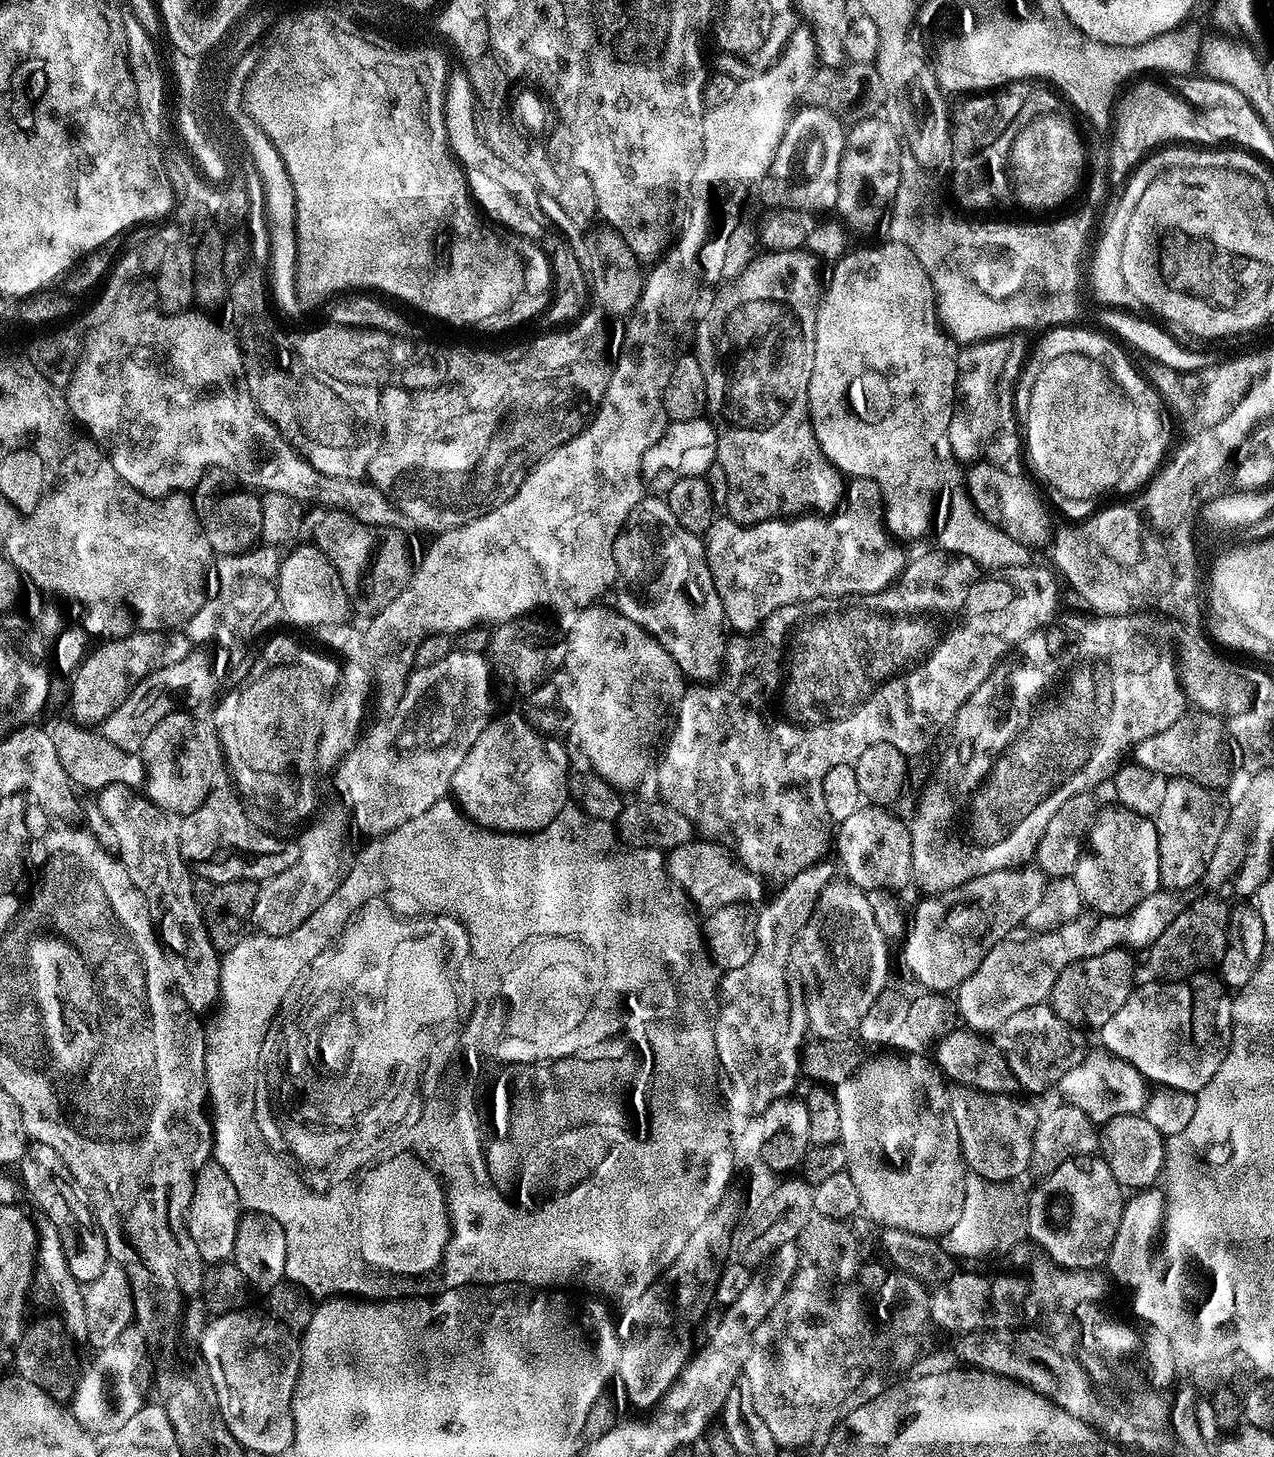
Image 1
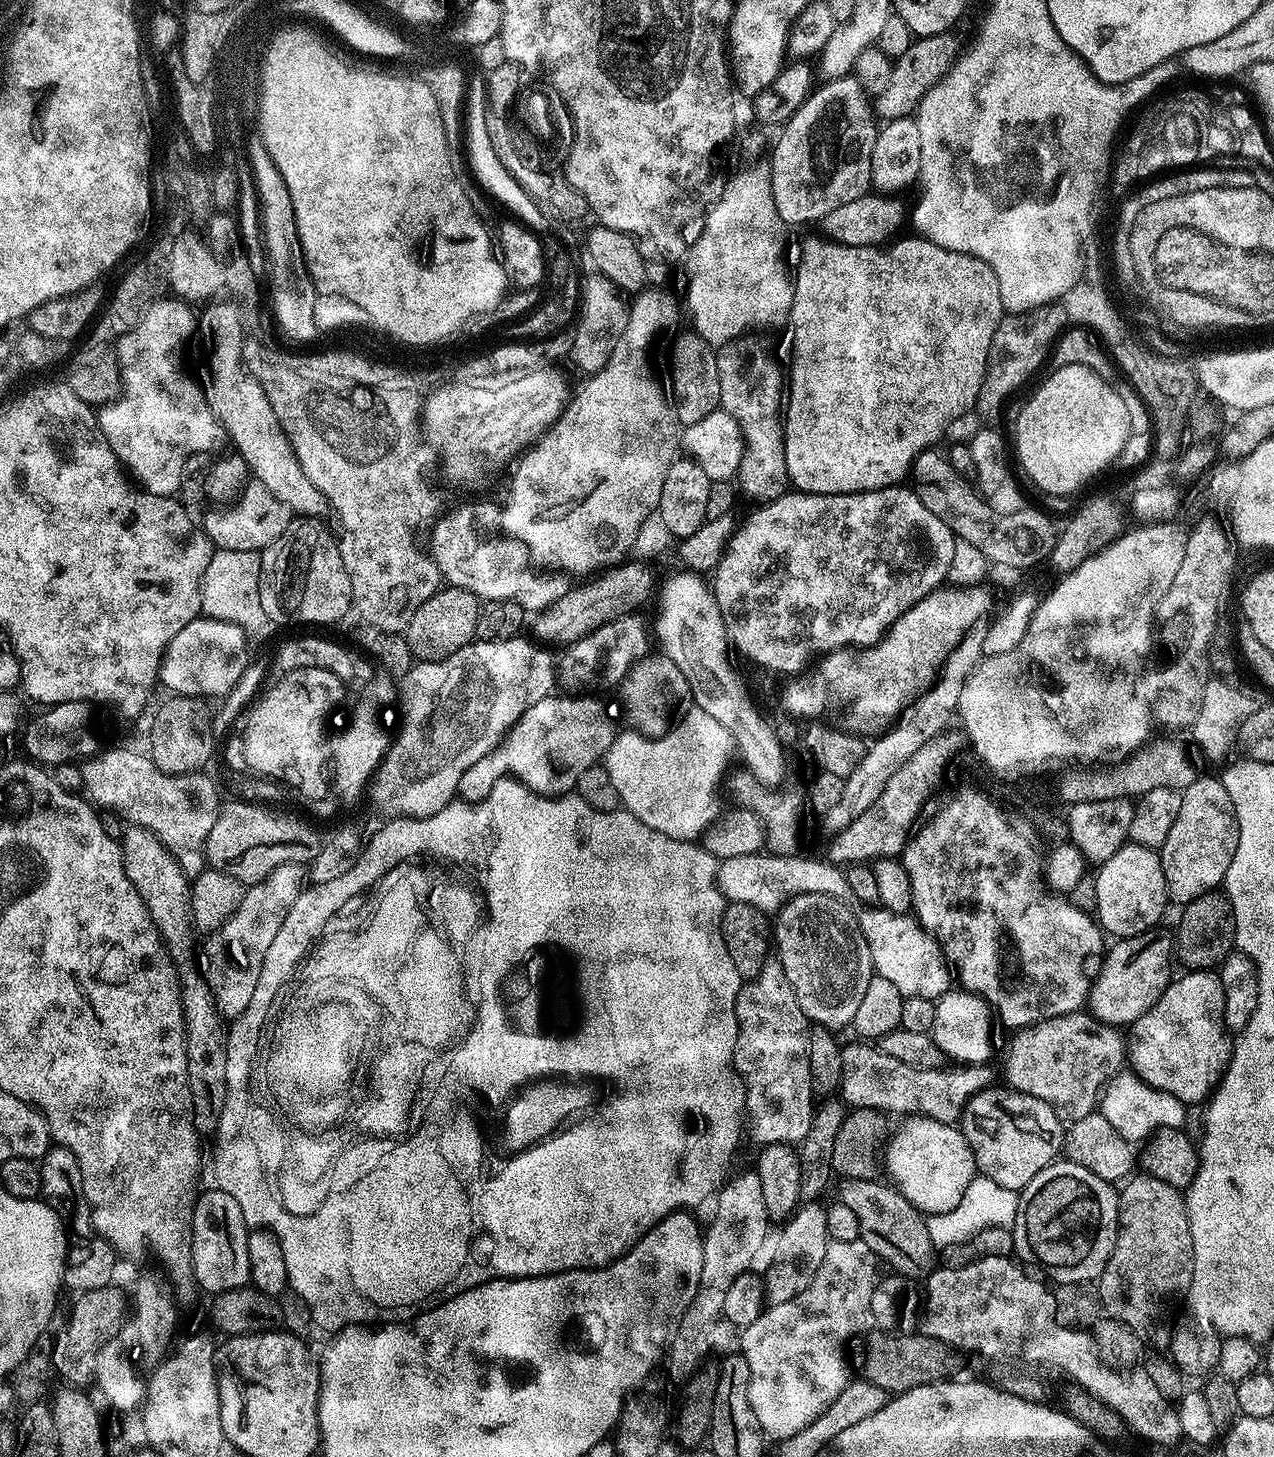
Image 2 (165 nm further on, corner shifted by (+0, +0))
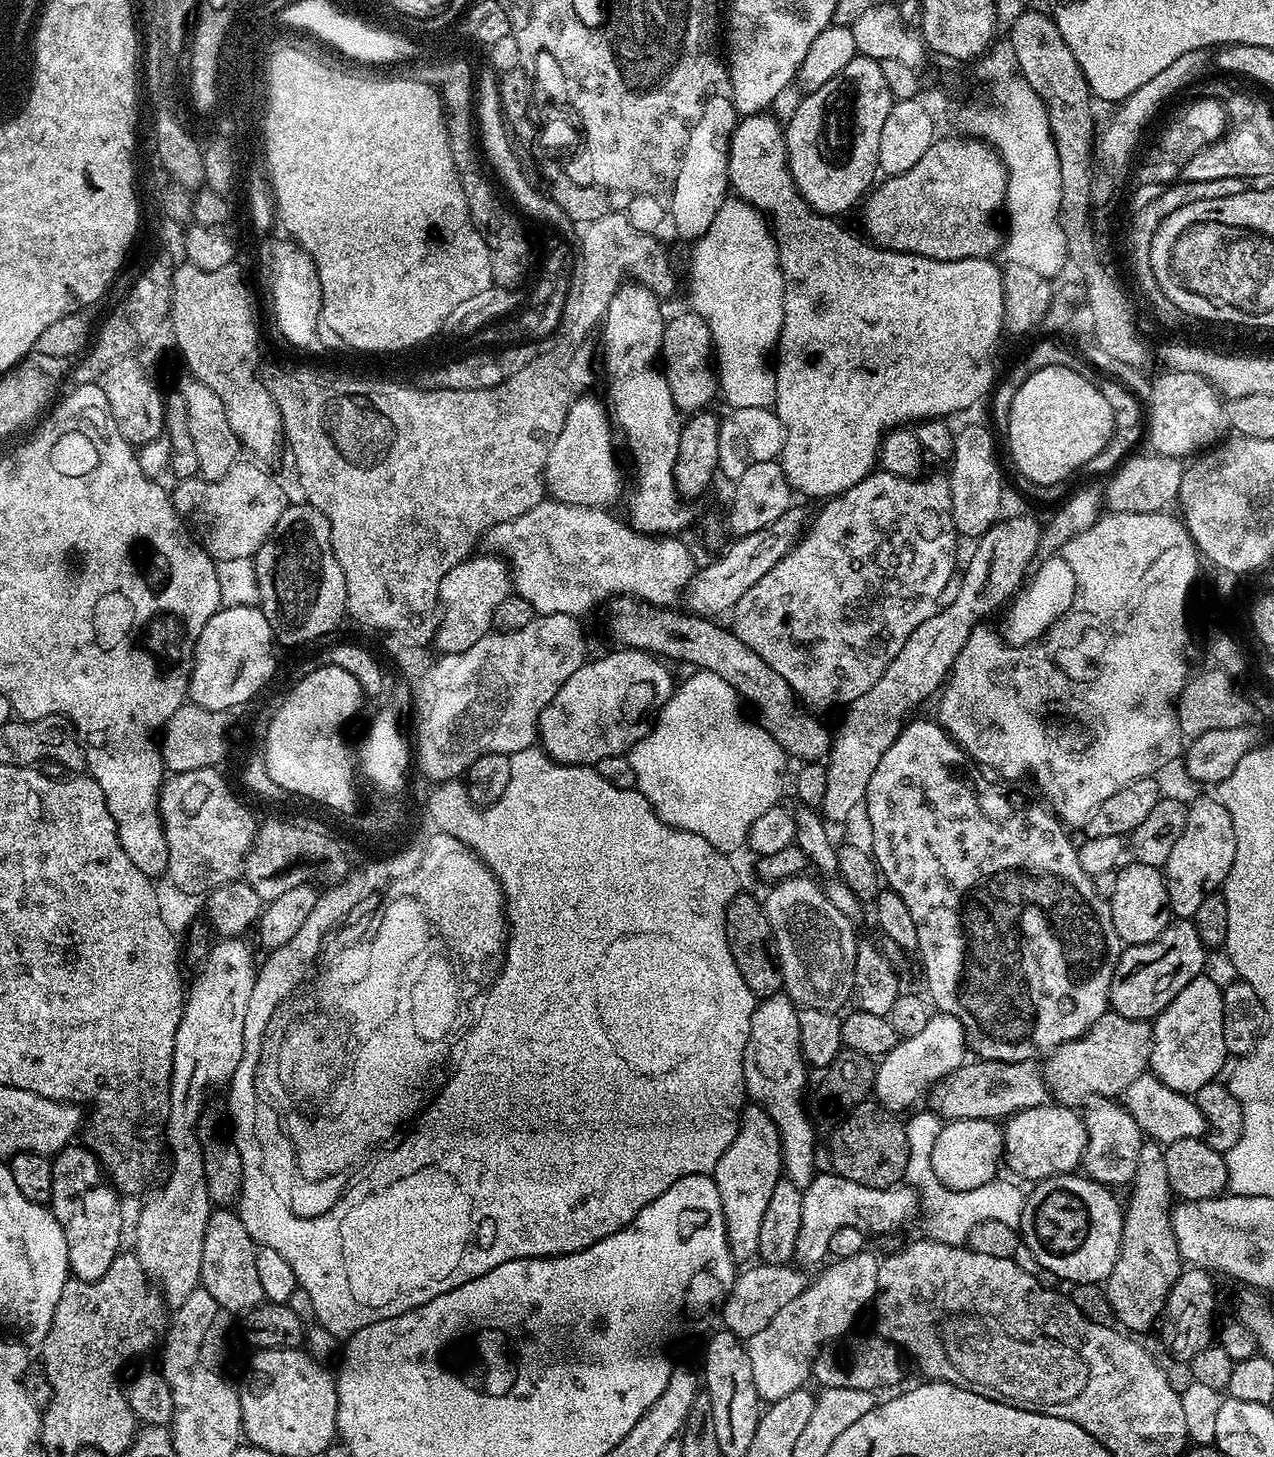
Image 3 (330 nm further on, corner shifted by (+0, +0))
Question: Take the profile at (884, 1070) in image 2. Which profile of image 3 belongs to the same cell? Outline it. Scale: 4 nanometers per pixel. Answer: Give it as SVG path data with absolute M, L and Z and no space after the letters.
M997 1060L966 1062L958 1070L936 1081L927 1093L927 1107L945 1121L994 1120L1049 1103L1050 1093L1041 1071L1030 1060L1014 1064Z

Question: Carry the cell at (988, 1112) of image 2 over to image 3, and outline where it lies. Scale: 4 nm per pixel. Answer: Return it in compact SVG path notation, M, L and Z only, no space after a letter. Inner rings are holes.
M1049 1102L1015 1112L1003 1121L1004 1155L1003 1163L1021 1181L1039 1182L1051 1176L1072 1174L1081 1167L1086 1146L1084 1117L1077 1109L1066 1108L1059 1102ZM1016 1175L1016 1176L1015 1176ZM1024 1179L1024 1180L1023 1180Z

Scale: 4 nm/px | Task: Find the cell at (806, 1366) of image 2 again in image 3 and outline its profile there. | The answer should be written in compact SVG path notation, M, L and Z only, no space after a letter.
M861 1254L859 1256L851 1256L850 1258L846 1258L845 1260L841 1260L839 1258L833 1259L831 1261L832 1265L829 1266L828 1269L825 1270L824 1273L821 1274L820 1277L813 1279L802 1291L802 1294L798 1295L798 1298L791 1299L790 1302L787 1302L786 1306L782 1307L782 1310L779 1310L778 1314L775 1314L772 1321L768 1322L762 1330L758 1331L758 1334L754 1334L753 1337L750 1337L746 1340L746 1347L748 1350L748 1357L750 1358L750 1370L754 1370L754 1386L758 1390L758 1394L760 1395L761 1401L764 1402L773 1402L778 1399L782 1399L788 1394L791 1394L795 1391L803 1389L805 1387L806 1382L812 1374L812 1364L816 1361L816 1355L820 1352L825 1351L829 1347L828 1343L831 1340L839 1341L841 1338L847 1337L849 1335L848 1332L852 1328L852 1323L856 1320L856 1315L859 1314L860 1311L863 1310L864 1307L871 1305L876 1298L876 1283L878 1282L878 1264L874 1259L871 1260L868 1257L868 1254Z

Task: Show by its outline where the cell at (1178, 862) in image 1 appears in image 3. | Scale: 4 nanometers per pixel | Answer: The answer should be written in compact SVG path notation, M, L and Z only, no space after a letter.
M1200 794L1190 804L1190 811L1186 818L1186 830L1178 837L1178 843L1170 858L1166 858L1163 866L1164 881L1168 887L1168 897L1172 907L1172 915L1176 918L1191 918L1206 902L1208 896L1217 890L1223 889L1226 878L1230 874L1230 866L1234 866L1234 854L1236 853L1236 835L1234 834L1234 822L1230 822L1230 810L1222 806L1222 802L1215 796Z

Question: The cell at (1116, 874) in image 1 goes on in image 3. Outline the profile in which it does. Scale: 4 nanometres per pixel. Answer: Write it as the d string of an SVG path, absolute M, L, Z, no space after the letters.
M1135 862L1126 864L1116 872L1114 894L1110 897L1114 930L1118 930L1118 938L1125 945L1154 942L1174 920L1163 871Z

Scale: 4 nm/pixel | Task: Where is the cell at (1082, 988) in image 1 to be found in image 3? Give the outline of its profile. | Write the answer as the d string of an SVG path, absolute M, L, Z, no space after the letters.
M1188 918L1177 919L1165 932L1158 934L1154 942L1127 945L1121 951L1110 986L1111 1011L1135 1020L1155 1020L1187 984L1202 975L1204 955L1206 949L1202 938L1198 938L1198 930Z

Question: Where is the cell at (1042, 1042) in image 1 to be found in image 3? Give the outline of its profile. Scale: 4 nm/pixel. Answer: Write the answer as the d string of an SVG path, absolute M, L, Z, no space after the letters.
M1105 1012L1092 1029L1077 1040L1053 1048L1042 1060L1049 1093L1066 1108L1079 1109L1097 1098L1120 1098L1134 1078L1145 1075L1152 1063L1152 1025L1147 1020Z

